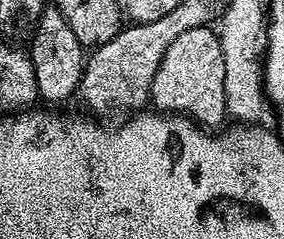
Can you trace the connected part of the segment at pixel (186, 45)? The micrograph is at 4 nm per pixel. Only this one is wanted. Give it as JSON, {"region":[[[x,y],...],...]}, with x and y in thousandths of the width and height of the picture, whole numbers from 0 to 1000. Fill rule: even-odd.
{"region":[[[739,109],[662,117],[592,184],[592,218],[535,318],[528,427],[546,464],[665,485],[725,536],[768,536],[799,506],[782,163],[746,130]]]}

